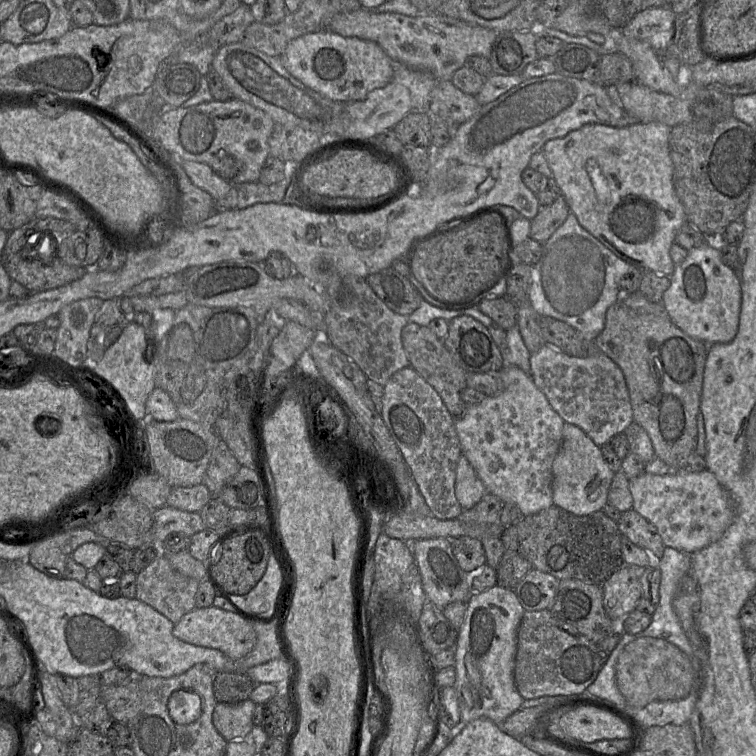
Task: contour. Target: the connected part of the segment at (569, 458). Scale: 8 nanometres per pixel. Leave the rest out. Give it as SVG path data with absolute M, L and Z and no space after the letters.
M565 422L562 443L552 464L553 505L577 516L602 511L608 504L608 493L615 474L604 460L600 447L581 428Z

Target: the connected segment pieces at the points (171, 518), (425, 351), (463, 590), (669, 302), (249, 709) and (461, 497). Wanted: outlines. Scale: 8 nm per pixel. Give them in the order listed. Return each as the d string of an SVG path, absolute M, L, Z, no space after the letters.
M164 505L153 511L153 547L164 553L164 541L170 534L192 536L206 528L199 512L183 511Z
M408 323L402 330L402 343L410 366L439 394L454 422L461 419L466 409L461 399L461 391L467 387L466 371L453 359L443 340L429 326Z
M427 538L416 541L404 541L414 558L419 570L422 587L429 601L443 609L452 602L467 603L472 590L472 574L469 574L459 566L451 547L451 541L447 538Z
M714 235L712 242L705 242L690 249L686 259L675 266L670 277L670 286L664 292L661 303L670 320L690 337L705 344L729 343L735 338L738 331L742 300L741 284L735 271L722 260L720 247L729 244L724 243L721 235Z
M250 699L236 703L218 702L212 714L217 731L229 742L246 739L253 728L253 712L256 707Z
M461 455L456 468L455 496L463 510L473 508L488 493L465 455Z

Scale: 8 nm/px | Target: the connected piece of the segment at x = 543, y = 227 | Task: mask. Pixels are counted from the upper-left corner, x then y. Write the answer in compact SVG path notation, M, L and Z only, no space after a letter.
M559 195L551 206L540 209L531 219L529 238L544 244L565 222L569 213L564 196Z

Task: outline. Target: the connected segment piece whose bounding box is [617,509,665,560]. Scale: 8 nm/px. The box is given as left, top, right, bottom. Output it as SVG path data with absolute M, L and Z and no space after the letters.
M633 509L622 512L617 521L622 536L633 544L648 551L655 560L664 554L665 545L656 527Z

